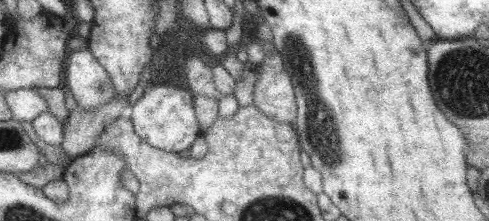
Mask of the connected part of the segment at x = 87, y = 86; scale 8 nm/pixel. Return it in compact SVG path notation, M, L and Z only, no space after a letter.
M86 46L68 60L65 82L79 108L100 108L115 95L115 88L106 70Z

